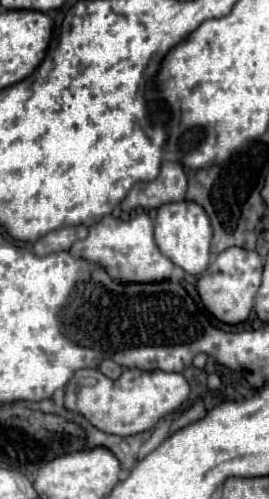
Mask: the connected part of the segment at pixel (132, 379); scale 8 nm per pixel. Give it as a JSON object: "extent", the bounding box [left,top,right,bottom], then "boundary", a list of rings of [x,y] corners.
{"extent":[66,369,190,435],"boundary":[[[98,369],[80,371],[80,393],[72,389],[66,393],[66,407],[82,413],[94,427],[114,435],[134,435],[154,427],[164,415],[174,413],[186,399],[190,387],[180,373],[154,371],[146,373],[140,369],[126,369],[116,381],[104,377]]]}

